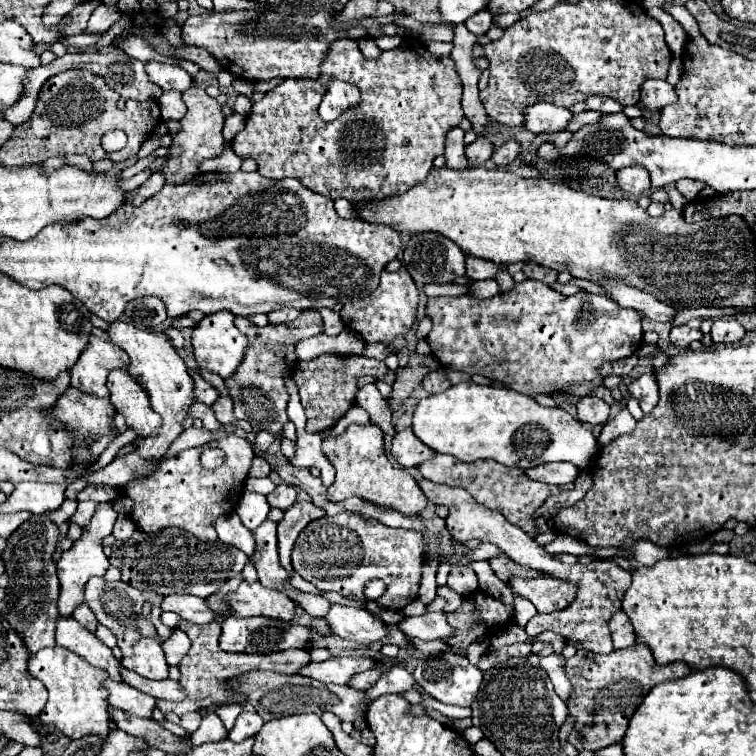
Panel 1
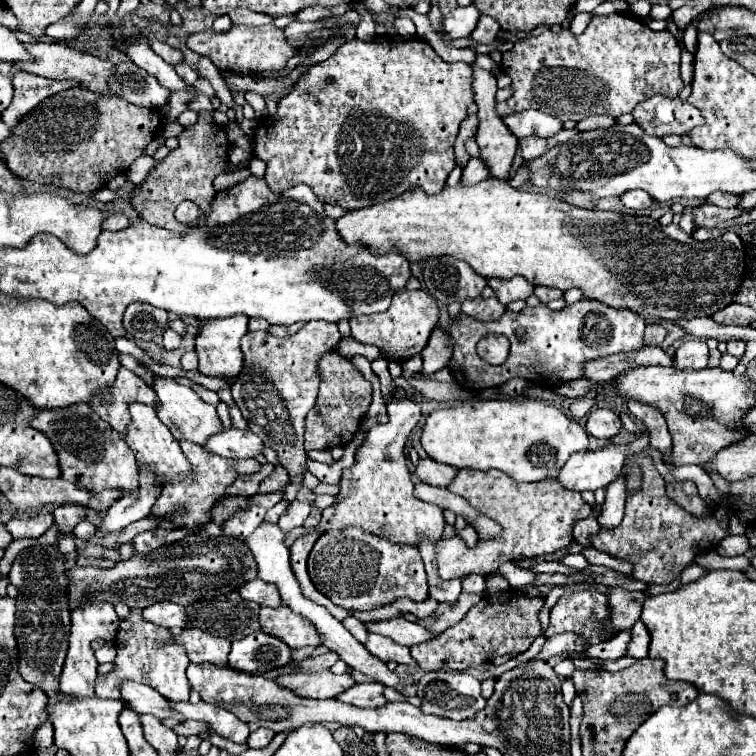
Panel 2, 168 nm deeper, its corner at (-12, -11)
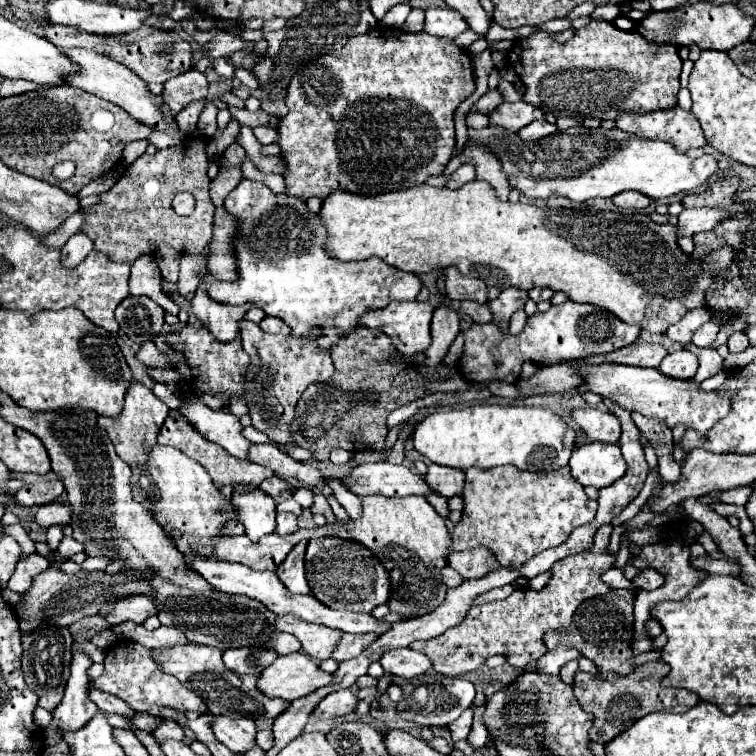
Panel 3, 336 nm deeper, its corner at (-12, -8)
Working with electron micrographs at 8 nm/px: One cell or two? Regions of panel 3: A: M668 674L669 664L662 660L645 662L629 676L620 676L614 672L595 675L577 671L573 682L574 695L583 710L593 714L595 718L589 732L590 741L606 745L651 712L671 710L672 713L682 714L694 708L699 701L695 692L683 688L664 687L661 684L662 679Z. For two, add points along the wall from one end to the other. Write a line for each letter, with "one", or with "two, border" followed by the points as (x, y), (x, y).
A: one

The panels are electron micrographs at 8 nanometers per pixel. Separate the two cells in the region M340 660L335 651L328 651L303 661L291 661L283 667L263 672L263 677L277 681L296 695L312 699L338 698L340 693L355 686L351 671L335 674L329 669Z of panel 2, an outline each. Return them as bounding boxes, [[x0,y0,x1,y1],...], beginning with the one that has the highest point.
[[263,651,340,680],[277,671,355,699]]

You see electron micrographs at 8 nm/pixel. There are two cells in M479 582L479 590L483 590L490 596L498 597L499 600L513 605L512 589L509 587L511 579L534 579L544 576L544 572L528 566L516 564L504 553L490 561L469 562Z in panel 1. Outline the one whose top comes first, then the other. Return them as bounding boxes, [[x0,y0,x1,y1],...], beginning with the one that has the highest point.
[[489,553,545,585],[469,561,513,605]]

